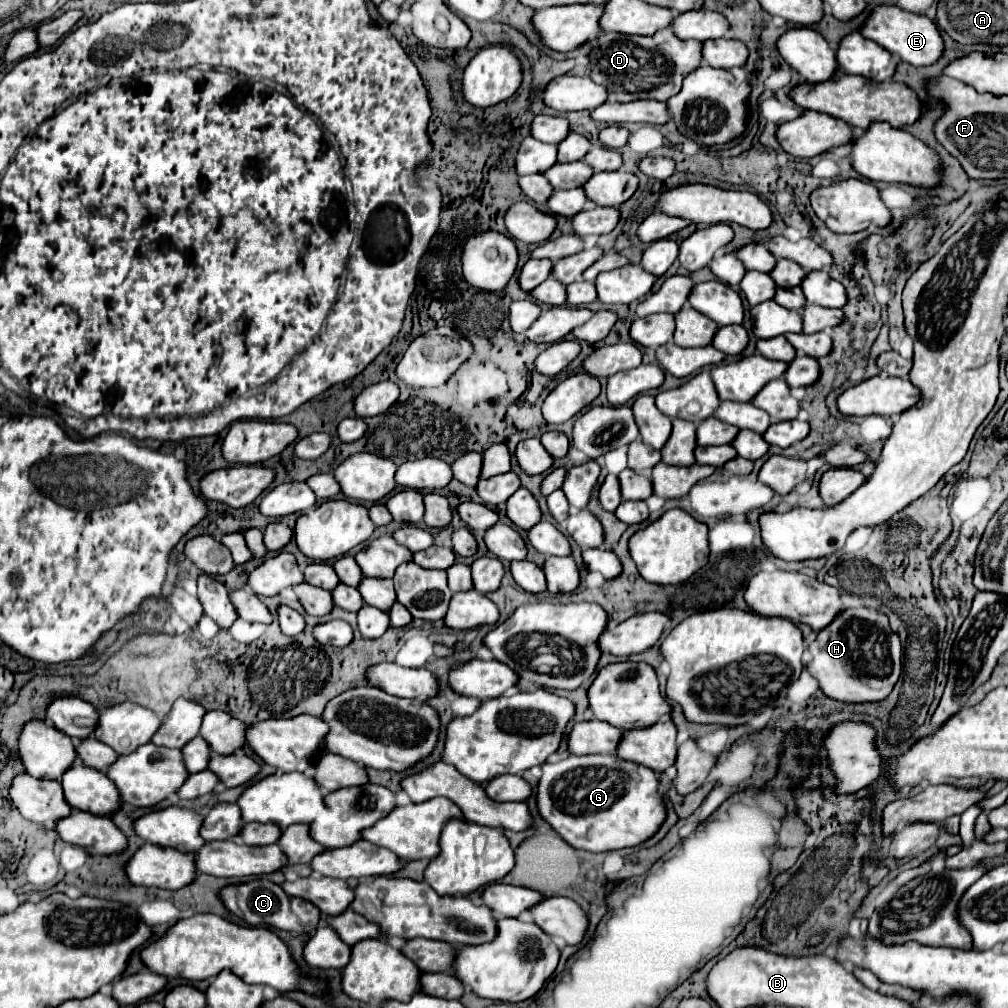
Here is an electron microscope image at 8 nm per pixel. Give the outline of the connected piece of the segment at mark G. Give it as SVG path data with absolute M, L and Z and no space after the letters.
M616 754L568 756L558 764L544 764L538 784L538 810L542 818L574 848L588 852L610 852L632 848L652 838L666 820L666 804L658 796L658 776L646 766L618 758Z

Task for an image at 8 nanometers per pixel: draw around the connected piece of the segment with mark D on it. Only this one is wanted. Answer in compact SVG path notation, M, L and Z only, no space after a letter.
M672 28L656 32L656 36L616 36L616 32L604 32L598 38L592 54L592 74L590 78L608 88L608 100L630 102L640 98L652 98L666 102L680 92L682 80L700 66L702 62L702 42L680 40Z

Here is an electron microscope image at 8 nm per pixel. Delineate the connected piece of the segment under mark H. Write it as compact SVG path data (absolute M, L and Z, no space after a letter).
M866 608L844 610L828 628L816 634L808 652L812 654L812 662L806 668L820 682L822 692L832 700L848 704L880 702L888 698L902 674L902 646L898 634L890 630L884 614Z

